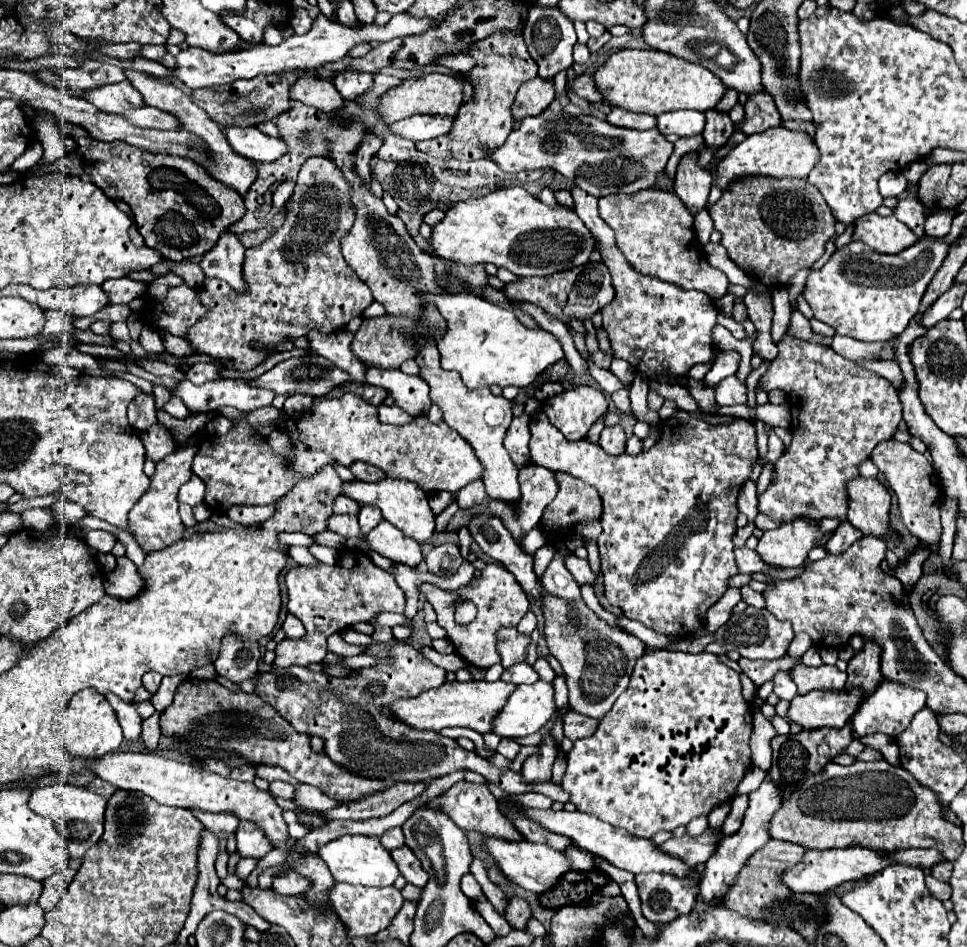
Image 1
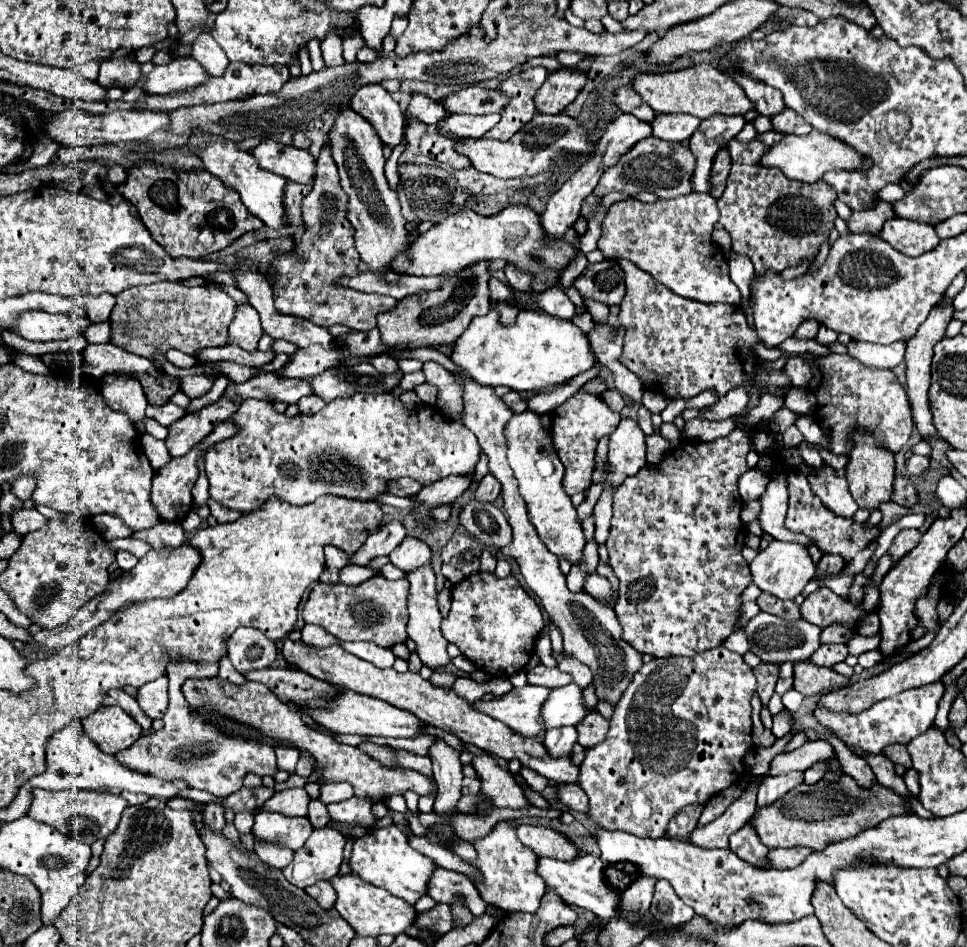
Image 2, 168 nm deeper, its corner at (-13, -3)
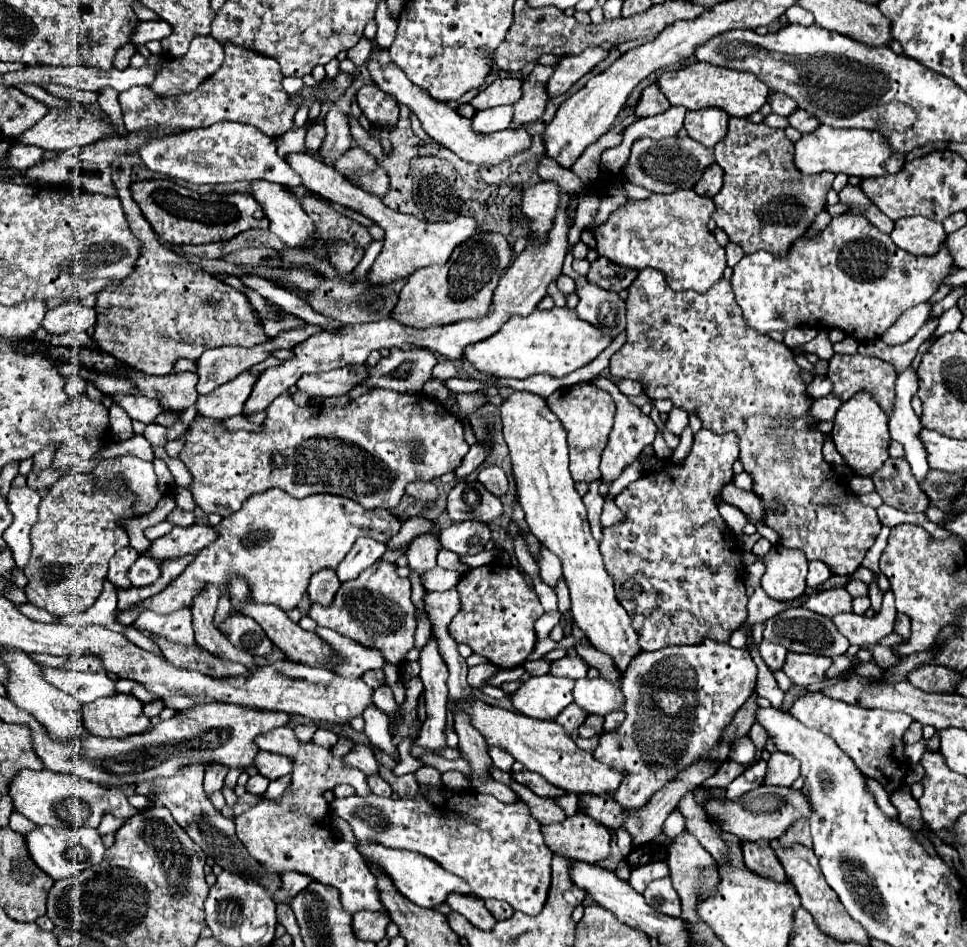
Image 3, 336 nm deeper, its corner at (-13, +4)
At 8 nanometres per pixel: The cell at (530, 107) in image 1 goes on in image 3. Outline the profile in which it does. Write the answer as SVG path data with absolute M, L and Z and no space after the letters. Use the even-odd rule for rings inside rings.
M599 47L587 49L587 53L581 53L581 55L563 57L555 65L555 71L553 71L551 79L547 81L549 97L557 97L557 95L567 93L573 83L577 83L585 73L589 73L605 57L607 57L607 51L599 49Z

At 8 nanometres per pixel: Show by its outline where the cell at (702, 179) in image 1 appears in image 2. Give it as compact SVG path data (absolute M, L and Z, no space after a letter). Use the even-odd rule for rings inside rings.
M715 114L701 120L697 132L689 138L689 148L697 158L695 174L693 174L693 190L709 192L709 174L715 154L727 146L731 138L735 138L745 126L743 116L725 116Z

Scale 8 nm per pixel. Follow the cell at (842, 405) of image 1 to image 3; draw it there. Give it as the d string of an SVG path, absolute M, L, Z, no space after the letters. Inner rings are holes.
M835 353L829 359L827 377L833 383L833 391L831 393L835 397L839 397L841 403L851 399L855 393L867 391L879 403L883 413L887 417L891 417L893 405L895 405L895 379L897 379L897 373L895 373L895 369L887 361L881 361L877 357L865 357L865 355L859 355L859 353L855 353L855 355L837 355Z

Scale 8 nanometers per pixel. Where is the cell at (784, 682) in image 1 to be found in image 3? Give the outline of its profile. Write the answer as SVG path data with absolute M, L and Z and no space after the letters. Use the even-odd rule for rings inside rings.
M763 641L759 645L759 653L763 657L763 661L767 663L767 667L771 671L781 671L783 665L785 665L785 655L787 655L787 649L783 649L783 645L775 645L775 643L767 643Z

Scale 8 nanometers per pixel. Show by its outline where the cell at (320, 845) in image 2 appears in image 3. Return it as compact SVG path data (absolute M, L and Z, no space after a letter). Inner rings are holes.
M287 871L281 875L283 877L283 893L279 893L279 897L273 897L275 903L281 903L283 897L287 897L287 893L299 893L303 891L307 885L311 885L315 879L311 879L305 873L297 873L297 871Z

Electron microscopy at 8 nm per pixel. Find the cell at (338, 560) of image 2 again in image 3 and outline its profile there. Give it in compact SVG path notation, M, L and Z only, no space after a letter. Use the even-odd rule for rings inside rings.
M331 569L317 571L315 577L311 577L311 583L309 583L309 589L307 589L311 603L329 605L331 599L335 597L339 585L341 585L341 581L339 581L335 571L331 571Z

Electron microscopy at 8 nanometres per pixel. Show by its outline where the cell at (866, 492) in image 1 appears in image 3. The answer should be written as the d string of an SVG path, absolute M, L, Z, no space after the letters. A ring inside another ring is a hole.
M859 393L851 397L851 401L845 401L835 417L835 427L831 431L833 443L841 457L845 459L845 465L861 477L871 477L883 463L889 459L889 443L891 435L887 429L887 415L881 411L881 407L873 401L871 395Z

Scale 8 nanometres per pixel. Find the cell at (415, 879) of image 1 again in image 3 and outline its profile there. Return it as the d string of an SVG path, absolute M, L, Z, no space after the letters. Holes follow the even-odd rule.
M449 893L447 905L453 911L459 911L463 917L467 917L473 925L477 925L483 931L491 931L495 925L495 917L485 909L485 905L479 897L465 895L465 893Z

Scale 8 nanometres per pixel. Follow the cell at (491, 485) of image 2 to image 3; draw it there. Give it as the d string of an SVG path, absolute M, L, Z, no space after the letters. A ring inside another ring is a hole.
M489 465L485 469L481 469L479 473L479 481L497 497L501 497L507 491L507 475L501 467L497 465Z

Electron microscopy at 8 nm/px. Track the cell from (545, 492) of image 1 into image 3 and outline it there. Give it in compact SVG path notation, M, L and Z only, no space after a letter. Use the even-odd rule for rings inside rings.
M577 383L571 387L557 389L551 397L547 397L547 405L559 417L559 421L567 431L567 445L569 445L569 459L571 459L569 471L573 481L591 483L593 479L599 479L601 453L613 429L613 417L615 417L613 397L607 391L595 387L593 383Z

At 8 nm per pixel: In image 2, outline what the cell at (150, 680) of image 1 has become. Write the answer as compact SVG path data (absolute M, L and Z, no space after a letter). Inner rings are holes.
M161 676L157 680L143 684L143 688L137 690L135 700L137 700L139 708L143 708L143 712L151 720L163 718L163 714L167 710L167 678Z

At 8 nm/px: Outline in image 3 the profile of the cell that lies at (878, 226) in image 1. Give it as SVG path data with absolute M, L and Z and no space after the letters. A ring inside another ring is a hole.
M903 217L895 223L891 239L897 247L913 255L935 255L947 239L947 233L943 231L943 225L933 219Z

